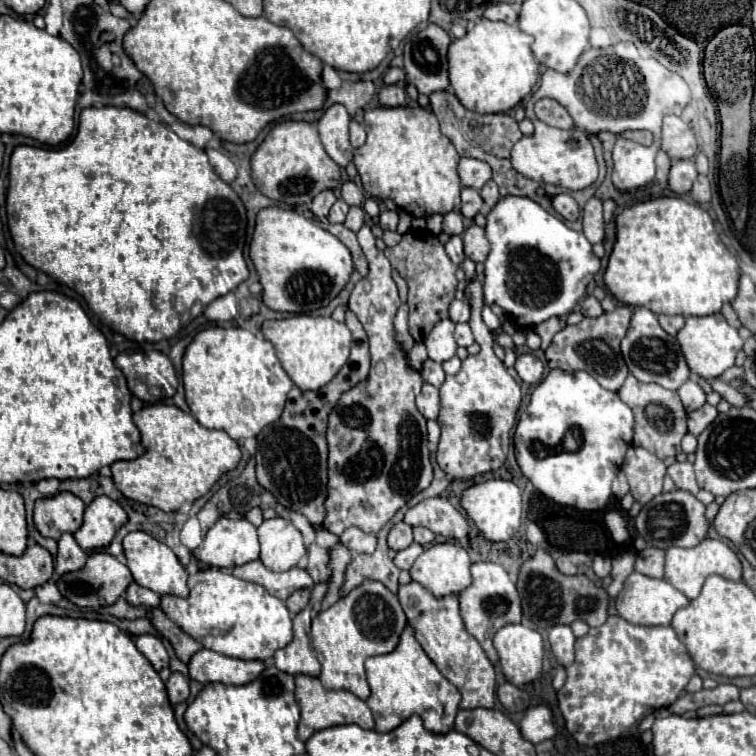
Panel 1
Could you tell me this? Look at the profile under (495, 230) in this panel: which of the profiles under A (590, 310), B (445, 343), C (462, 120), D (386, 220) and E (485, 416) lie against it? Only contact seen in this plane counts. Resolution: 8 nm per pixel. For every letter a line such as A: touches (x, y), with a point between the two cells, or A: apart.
A: touches (580, 299)
B: apart
C: touches (517, 195)
D: apart
E: touches (482, 289)

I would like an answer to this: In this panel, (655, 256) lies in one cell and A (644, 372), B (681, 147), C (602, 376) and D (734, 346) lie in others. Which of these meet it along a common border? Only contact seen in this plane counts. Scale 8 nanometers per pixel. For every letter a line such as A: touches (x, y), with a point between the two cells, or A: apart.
A: touches (648, 309)
B: apart
C: touches (625, 304)
D: touches (702, 315)

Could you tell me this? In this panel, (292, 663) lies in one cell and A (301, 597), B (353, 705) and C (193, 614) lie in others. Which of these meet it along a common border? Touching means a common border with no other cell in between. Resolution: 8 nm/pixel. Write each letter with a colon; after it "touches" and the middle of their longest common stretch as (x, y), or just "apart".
A: touches (301, 611)
B: touches (306, 675)
C: touches (289, 642)

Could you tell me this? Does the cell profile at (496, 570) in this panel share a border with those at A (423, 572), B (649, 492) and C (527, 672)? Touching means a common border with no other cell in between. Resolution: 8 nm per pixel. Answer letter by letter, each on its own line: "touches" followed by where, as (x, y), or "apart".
A: touches (471, 580)
B: apart
C: touches (493, 638)

